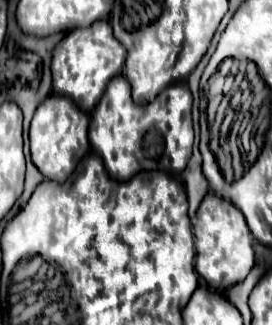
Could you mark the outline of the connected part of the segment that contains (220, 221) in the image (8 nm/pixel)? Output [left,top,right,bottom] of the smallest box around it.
[194,193,254,293]

